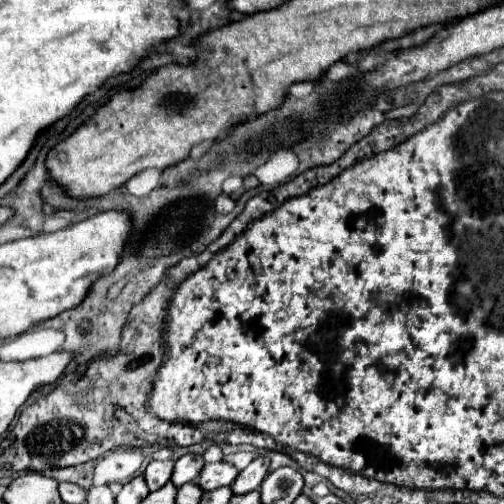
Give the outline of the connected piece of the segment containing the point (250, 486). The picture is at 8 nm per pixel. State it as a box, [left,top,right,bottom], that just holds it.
[229,456,269,494]

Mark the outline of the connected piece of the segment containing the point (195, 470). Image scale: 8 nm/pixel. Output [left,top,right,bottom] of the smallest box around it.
[171,454,203,486]

